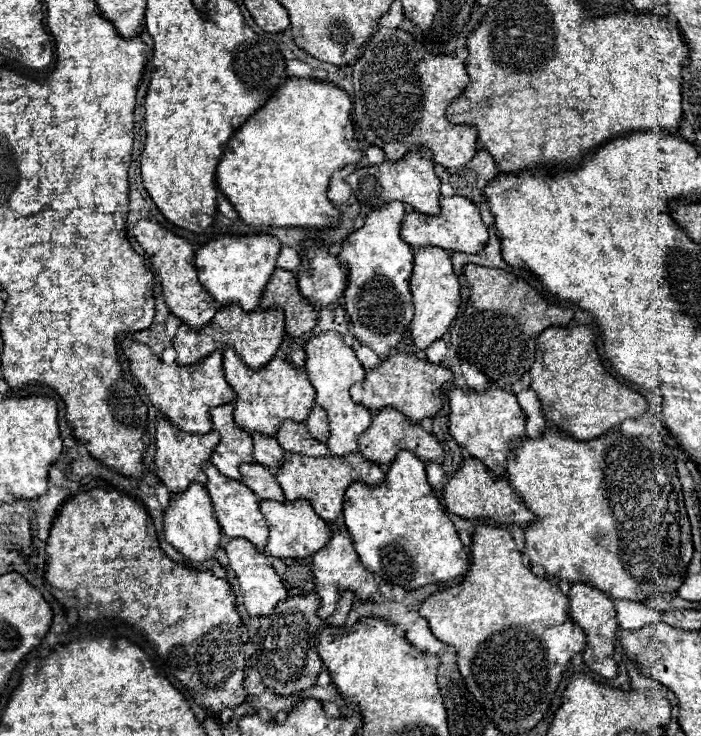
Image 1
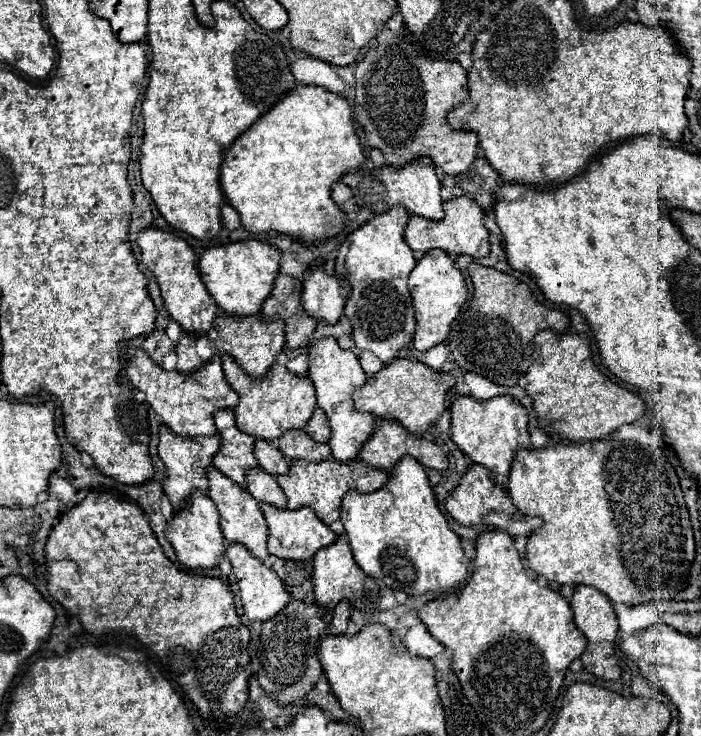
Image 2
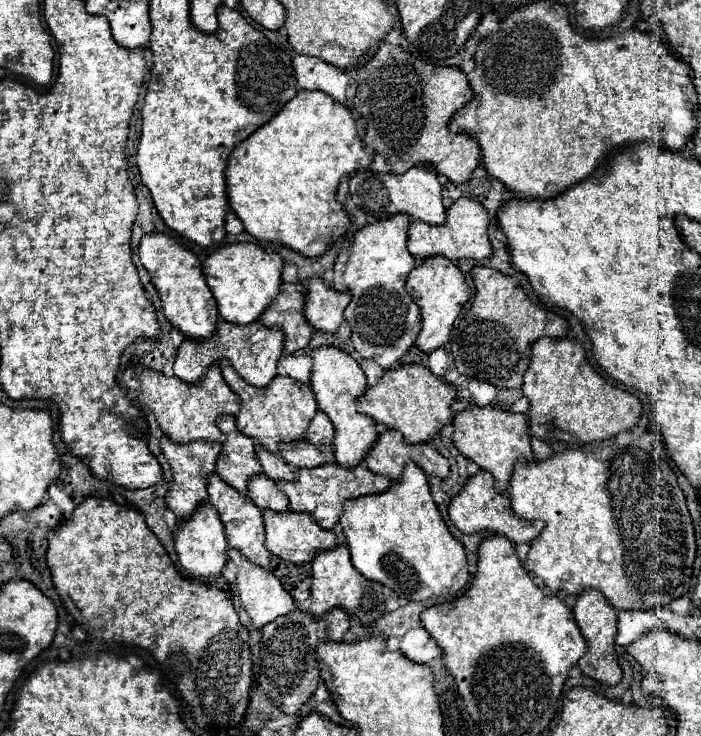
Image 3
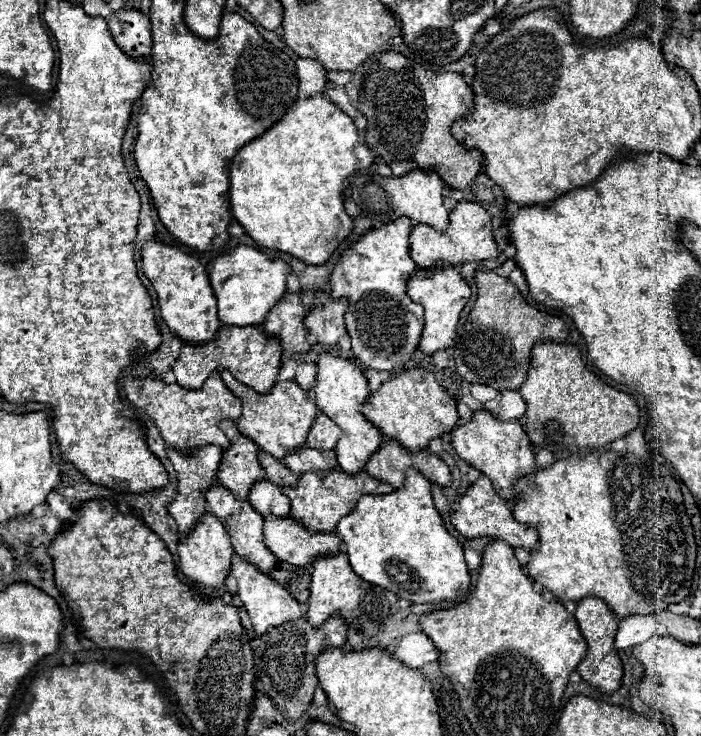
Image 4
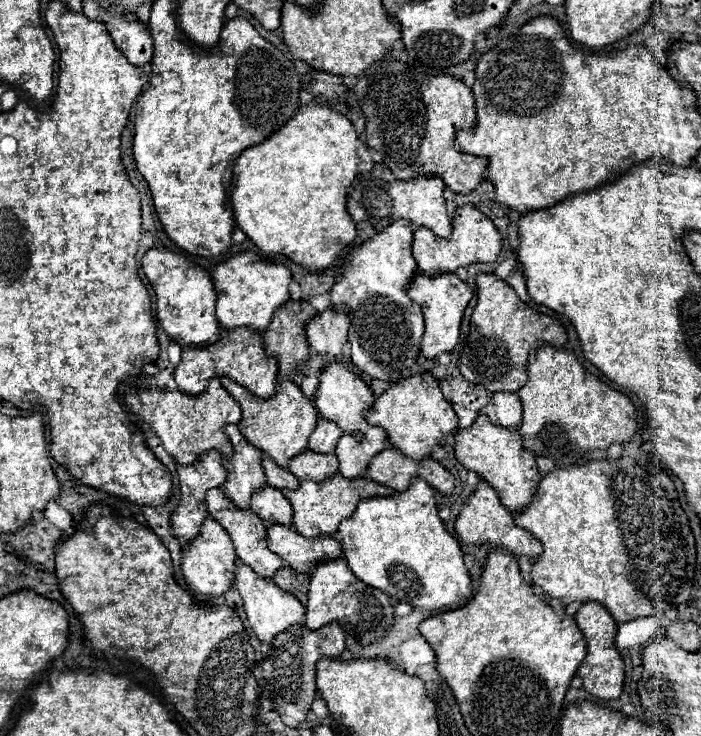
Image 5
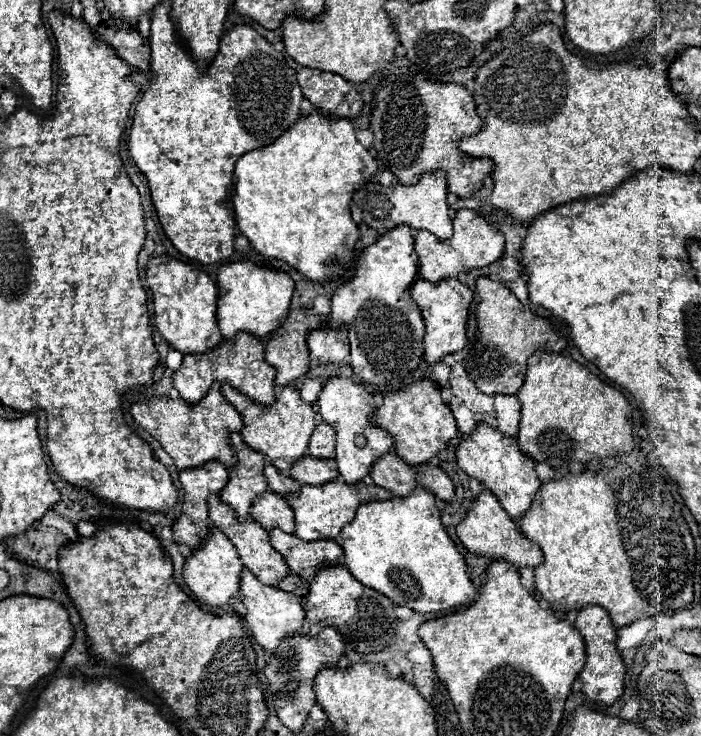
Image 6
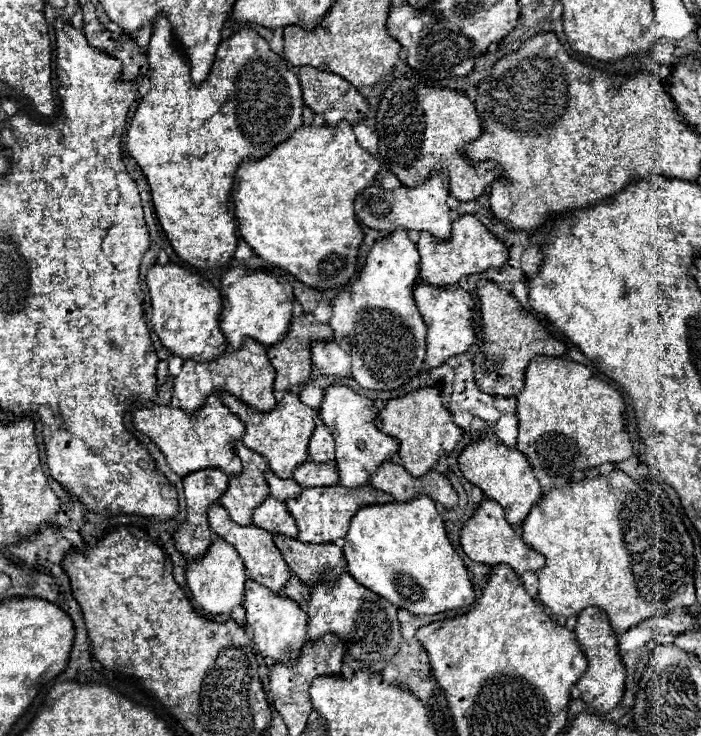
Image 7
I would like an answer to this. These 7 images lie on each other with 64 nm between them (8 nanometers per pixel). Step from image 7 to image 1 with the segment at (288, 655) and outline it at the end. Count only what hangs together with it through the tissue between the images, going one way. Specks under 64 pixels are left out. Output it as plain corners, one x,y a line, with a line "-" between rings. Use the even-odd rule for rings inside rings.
232,538
226,546
224,546
228,558
230,558
230,568
236,572
236,578
240,582
242,588
242,596
244,596
244,606
248,610
250,616
262,616
262,614
270,614
272,608
278,604
278,600
288,598
288,590
284,588
280,576
276,574
276,570
270,566
268,556
262,554
260,550
256,550
256,546
252,546
248,540
244,538

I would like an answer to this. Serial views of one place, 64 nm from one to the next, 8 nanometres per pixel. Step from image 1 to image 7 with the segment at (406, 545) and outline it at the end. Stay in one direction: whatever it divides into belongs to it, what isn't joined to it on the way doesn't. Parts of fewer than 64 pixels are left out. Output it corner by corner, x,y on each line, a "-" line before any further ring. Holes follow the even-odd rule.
416,496
408,502
392,502
392,504
372,504
364,506
356,512
356,516
350,522
348,534
344,536
344,558
348,562
346,570
354,576
356,582
360,582
364,588
380,594
388,602
392,602
398,608
410,610
412,614
438,614
452,608
464,608
474,604
476,594
472,588
472,582
468,578
466,566
454,546
450,544
450,538
444,530
444,520
436,510
434,500
430,496

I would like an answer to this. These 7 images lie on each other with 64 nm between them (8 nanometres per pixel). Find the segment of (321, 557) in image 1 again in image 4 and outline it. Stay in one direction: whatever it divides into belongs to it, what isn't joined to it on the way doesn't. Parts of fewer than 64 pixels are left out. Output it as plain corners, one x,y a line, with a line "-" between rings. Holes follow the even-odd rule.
338,552
330,558
326,556
318,558
314,562
314,572
310,582
310,606
306,612
308,622
312,626
320,626
332,614
344,616
348,620
348,626
360,630
366,636
378,634
382,620
388,618
390,614
384,590
380,586
372,586
370,582
364,582
362,578
356,578
354,570
348,566
348,556
344,552

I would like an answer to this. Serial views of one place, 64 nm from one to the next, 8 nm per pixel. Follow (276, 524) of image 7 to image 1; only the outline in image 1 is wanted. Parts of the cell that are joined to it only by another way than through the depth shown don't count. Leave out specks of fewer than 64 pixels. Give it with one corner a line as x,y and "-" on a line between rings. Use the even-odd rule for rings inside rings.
244,464
244,466
240,466
240,474
244,478
244,484
248,488
252,488
256,496
266,498
266,500
284,502
282,488
276,482
274,474
266,466
260,466
260,464

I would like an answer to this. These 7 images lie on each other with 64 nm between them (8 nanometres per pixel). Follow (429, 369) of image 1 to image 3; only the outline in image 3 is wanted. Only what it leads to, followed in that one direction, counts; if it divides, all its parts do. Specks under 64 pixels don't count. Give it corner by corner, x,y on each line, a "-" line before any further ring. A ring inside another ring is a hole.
402,364
396,370
384,372
384,376
378,380
376,386
366,388
364,394
356,400
356,408
360,414
372,416
378,424
402,432
406,442
418,444
430,440
442,426
452,422
454,400
456,400
454,384
434,376
428,368
420,364

